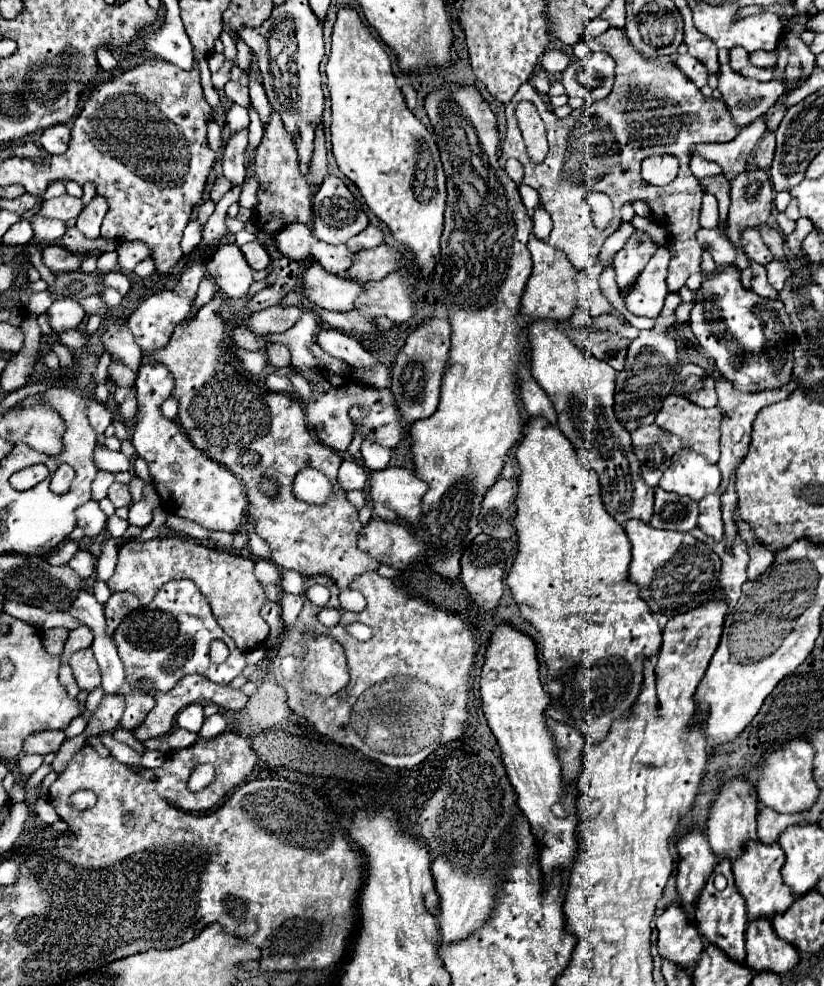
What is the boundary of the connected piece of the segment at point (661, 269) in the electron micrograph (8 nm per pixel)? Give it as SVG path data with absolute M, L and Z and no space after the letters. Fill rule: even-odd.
M665 246L651 256L635 288L623 296L625 298L623 302L629 312L633 312L635 316L647 316L647 318L657 318L661 314L663 300L669 292L665 284L669 260L671 256Z

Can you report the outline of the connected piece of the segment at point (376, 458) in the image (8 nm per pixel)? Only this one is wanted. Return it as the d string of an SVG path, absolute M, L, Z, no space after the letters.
M363 440L361 446L361 454L363 454L363 462L369 470L381 470L387 466L389 458L391 458L391 450L375 444L373 440Z

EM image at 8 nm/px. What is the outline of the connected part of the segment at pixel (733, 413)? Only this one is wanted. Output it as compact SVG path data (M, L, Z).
M719 378L717 380L717 394L719 394L719 406L725 412L723 420L721 420L721 458L717 462L717 466L721 468L723 474L723 482L721 482L721 492L725 492L725 486L729 486L729 478L735 474L737 466L743 462L743 458L749 452L749 442L751 442L751 424L757 416L757 412L761 408L765 408L767 404L775 404L779 400L785 400L785 396L789 394L789 390L795 390L799 381L791 380L787 386L779 386L777 390L759 390L753 394L745 394L741 390L737 390L733 386L733 382L729 382L727 378Z

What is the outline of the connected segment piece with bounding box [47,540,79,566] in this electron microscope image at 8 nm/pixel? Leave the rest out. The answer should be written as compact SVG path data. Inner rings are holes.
M67 540L67 542L65 542L59 550L55 550L47 560L49 560L49 564L53 564L53 566L63 566L63 564L67 564L67 562L75 556L77 550L79 550L79 544Z

